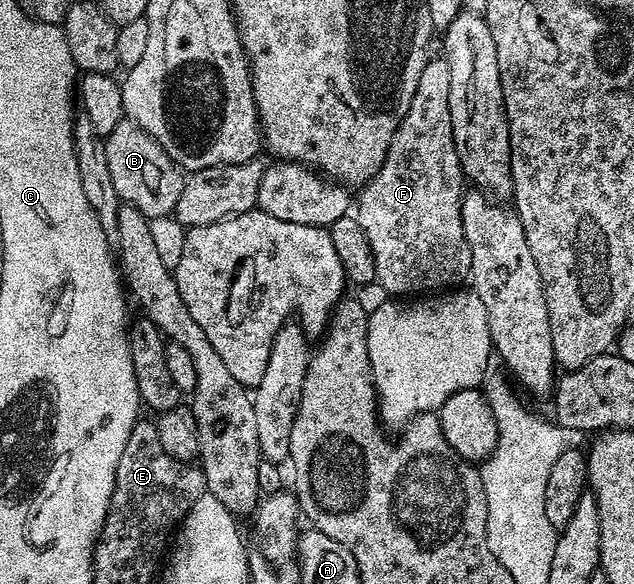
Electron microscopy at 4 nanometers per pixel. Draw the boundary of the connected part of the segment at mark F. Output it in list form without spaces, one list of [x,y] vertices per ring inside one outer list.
[[[432,56],[426,68],[422,68],[414,100],[410,100],[410,112],[406,112],[402,124],[398,124],[382,168],[378,168],[367,186],[359,191],[360,203],[354,206],[354,217],[362,224],[362,232],[366,232],[366,240],[370,240],[374,252],[376,281],[389,295],[420,296],[425,292],[440,292],[469,277],[470,244],[466,232],[462,232],[465,193],[466,179],[450,128],[450,64],[443,56]]]

